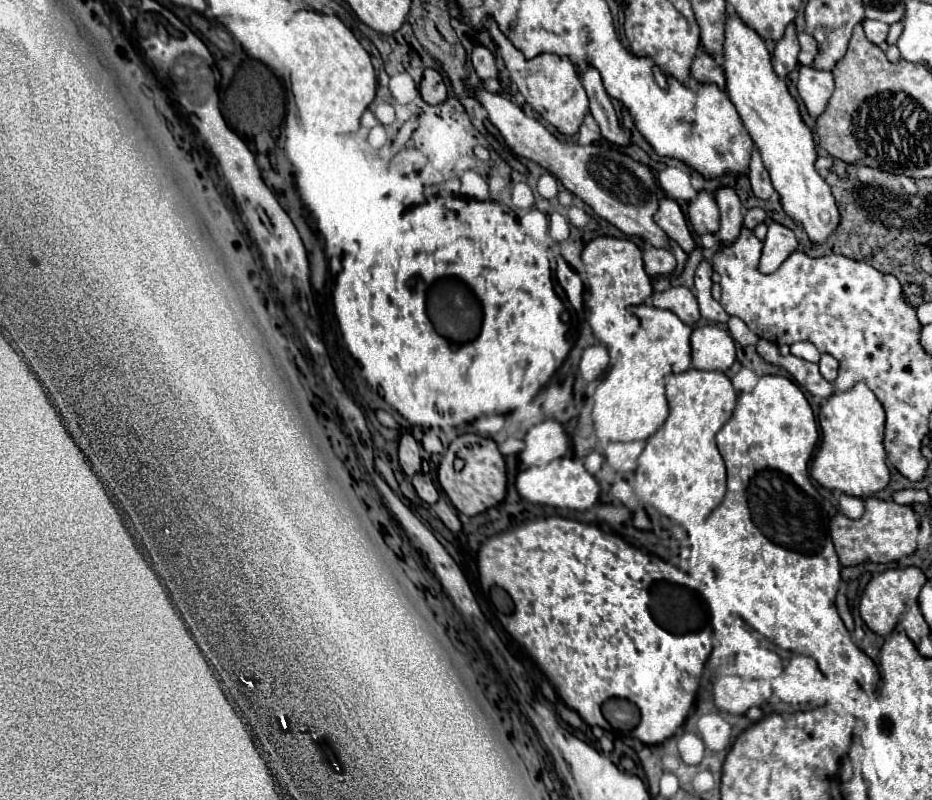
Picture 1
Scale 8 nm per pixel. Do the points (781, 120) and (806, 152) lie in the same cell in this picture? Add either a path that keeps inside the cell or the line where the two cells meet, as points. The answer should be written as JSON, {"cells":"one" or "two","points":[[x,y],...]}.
{"cells":"one","points":[[784,130],[792,139],[805,150]]}

